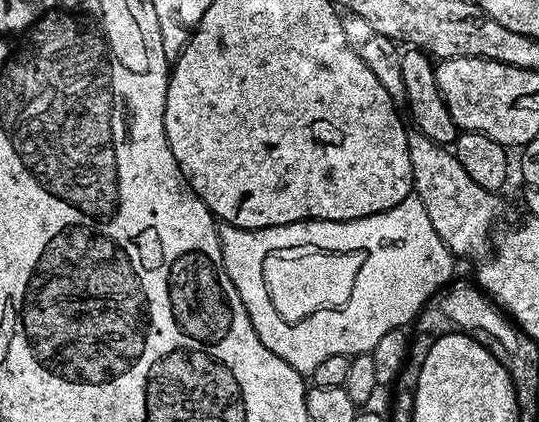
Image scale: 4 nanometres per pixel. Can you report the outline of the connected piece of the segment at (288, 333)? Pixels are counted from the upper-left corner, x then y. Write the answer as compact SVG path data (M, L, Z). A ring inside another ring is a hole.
M415 194L391 210L358 220L300 220L266 228L236 228L222 223L219 231L227 278L231 278L231 286L239 293L243 310L247 310L247 318L251 318L255 334L259 334L259 342L302 374L312 374L315 366L327 358L372 353L383 334L405 328L408 320L413 315L414 319L434 294L454 279L455 257L443 238L435 234L435 226L431 226L431 218L427 218L427 210L423 210L423 202L419 202ZM341 247L349 248L345 250L369 248L369 252L364 253L365 261L355 278L351 298L347 298L342 308L319 310L292 323L284 320L275 310L271 294L267 294L263 278L266 256L283 248L340 250Z

